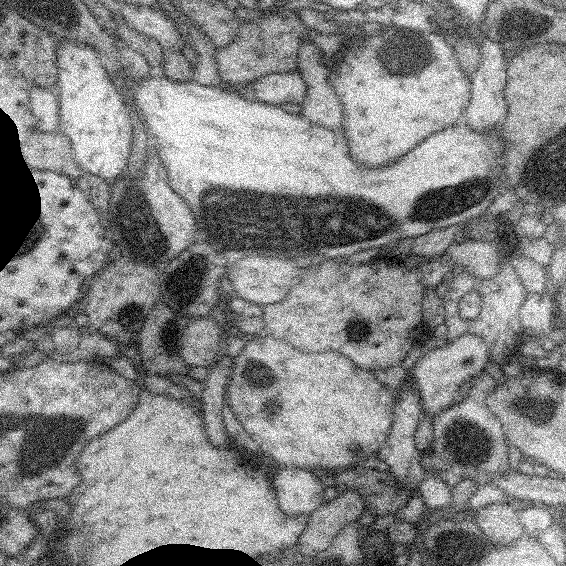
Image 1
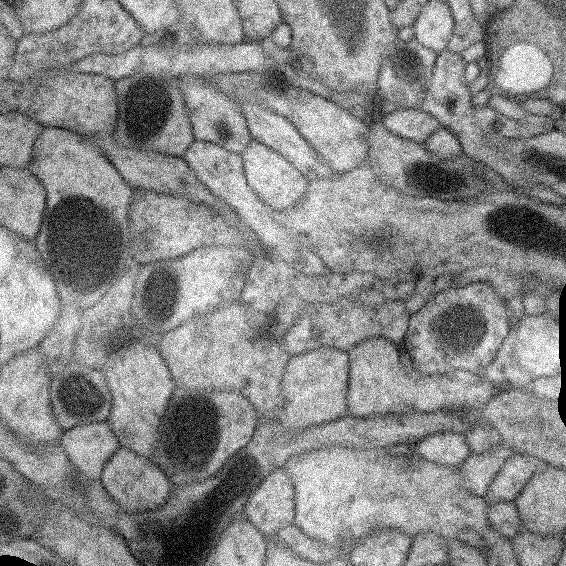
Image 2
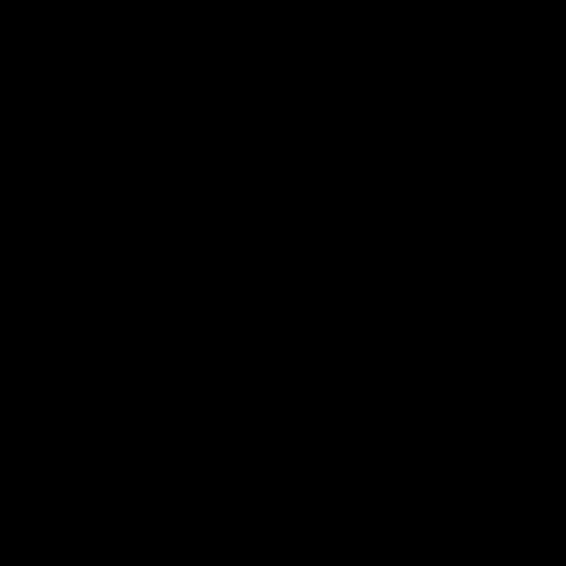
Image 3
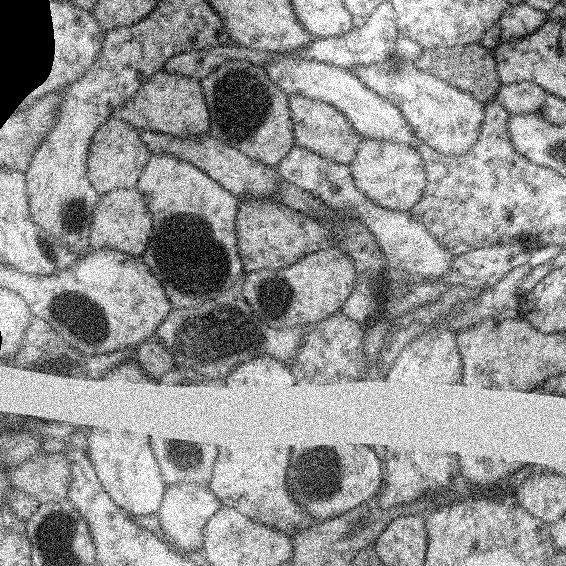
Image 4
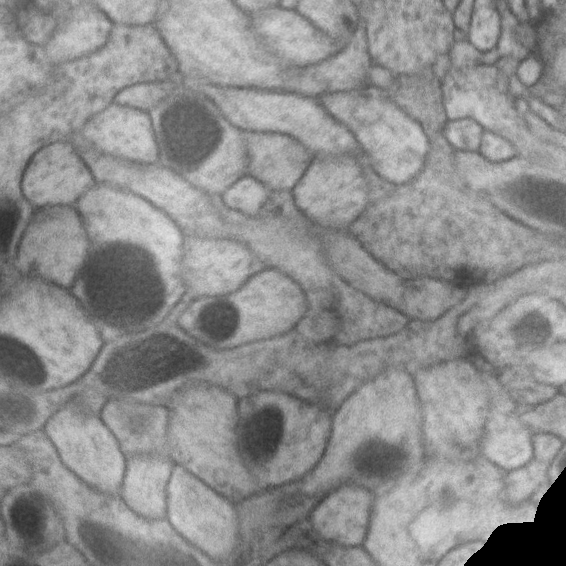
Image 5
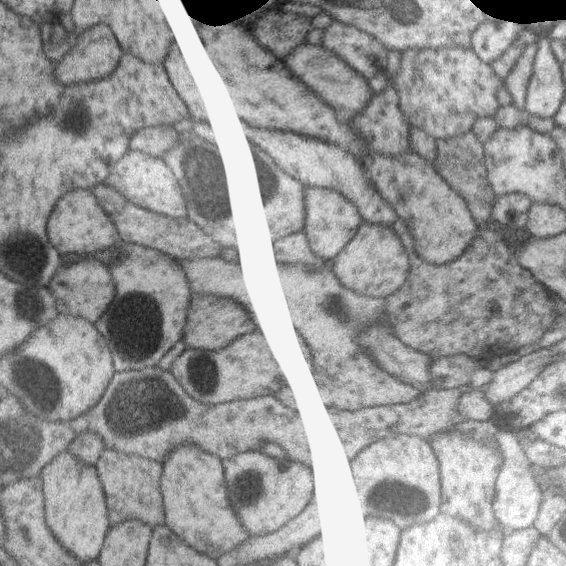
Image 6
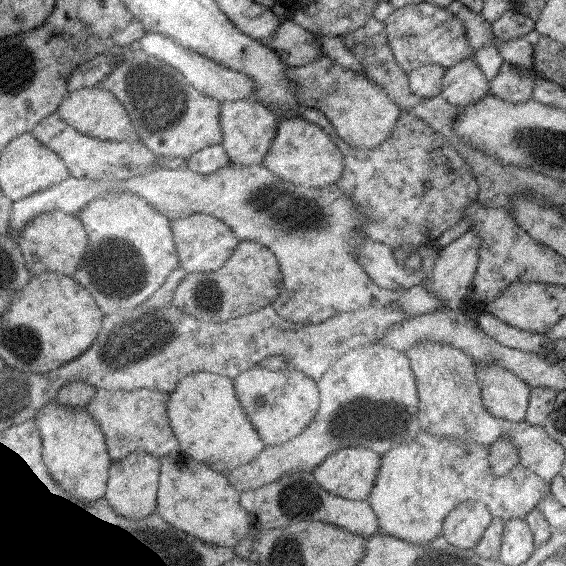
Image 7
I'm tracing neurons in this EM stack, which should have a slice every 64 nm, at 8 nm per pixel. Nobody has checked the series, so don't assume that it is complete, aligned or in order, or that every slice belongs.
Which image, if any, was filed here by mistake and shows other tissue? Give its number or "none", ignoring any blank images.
1

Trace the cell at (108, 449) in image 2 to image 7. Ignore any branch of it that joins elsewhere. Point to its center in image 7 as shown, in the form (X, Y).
(134, 483)

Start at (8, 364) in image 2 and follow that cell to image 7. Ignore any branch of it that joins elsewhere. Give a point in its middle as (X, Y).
(75, 450)

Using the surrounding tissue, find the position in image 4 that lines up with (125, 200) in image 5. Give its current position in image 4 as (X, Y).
(182, 174)

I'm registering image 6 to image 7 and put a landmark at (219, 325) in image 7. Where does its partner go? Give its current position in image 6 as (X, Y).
(212, 404)

